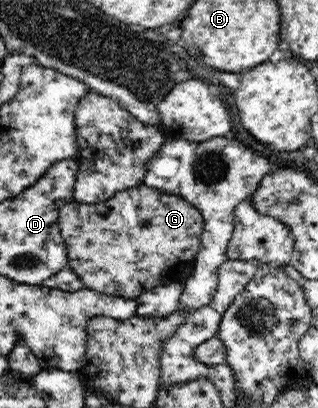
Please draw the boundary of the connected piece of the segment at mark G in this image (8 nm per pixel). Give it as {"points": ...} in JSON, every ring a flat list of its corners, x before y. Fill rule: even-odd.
{"points":[[139,185,127,188,99,204,73,201,60,208,58,227,68,255,68,268,73,269,84,287,126,299,136,299,157,286,182,281,186,266,196,260,201,248,203,217,199,209,183,197]]}

